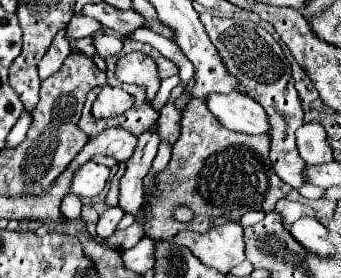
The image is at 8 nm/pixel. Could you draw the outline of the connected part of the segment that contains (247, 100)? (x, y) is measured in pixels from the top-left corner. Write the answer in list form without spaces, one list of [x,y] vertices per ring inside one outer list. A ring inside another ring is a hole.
[[[207,95],[207,107],[209,111],[231,131],[239,133],[253,133],[253,135],[263,135],[269,133],[269,123],[267,123],[267,113],[255,99],[247,95]]]

